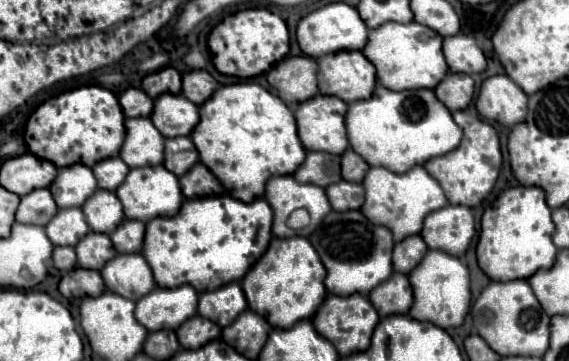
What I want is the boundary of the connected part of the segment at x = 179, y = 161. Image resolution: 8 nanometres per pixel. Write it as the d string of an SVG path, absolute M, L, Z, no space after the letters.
M176 136L166 140L164 148L164 166L176 176L186 174L198 162L198 152L188 136Z

